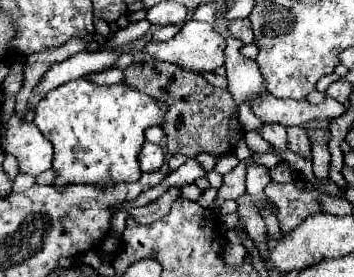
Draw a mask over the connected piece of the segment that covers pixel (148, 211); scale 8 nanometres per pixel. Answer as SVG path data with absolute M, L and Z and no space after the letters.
M171 186L161 194L161 198L157 198L149 206L133 208L133 212L129 212L129 216L139 220L139 224L151 224L151 222L159 220L161 216L165 216L169 212L169 208L173 206L173 200L177 200L177 198L181 198L181 188L179 186Z

